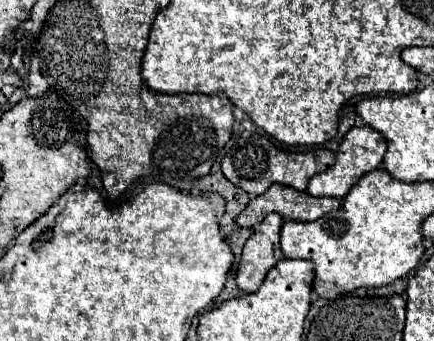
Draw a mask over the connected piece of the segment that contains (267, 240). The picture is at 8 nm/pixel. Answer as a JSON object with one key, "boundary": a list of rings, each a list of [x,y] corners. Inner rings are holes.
{"boundary":[[[272,212],[254,228],[254,234],[244,244],[242,260],[236,274],[236,284],[244,294],[256,292],[264,282],[266,274],[270,272],[270,268],[284,256],[278,242],[280,228],[282,216]]]}

